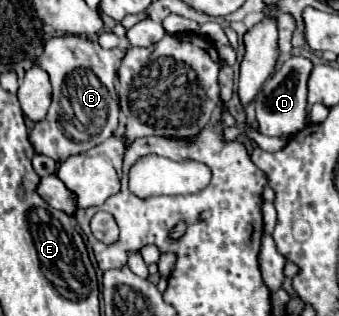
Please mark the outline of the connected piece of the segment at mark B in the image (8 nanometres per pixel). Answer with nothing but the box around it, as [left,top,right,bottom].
[28,36,124,162]

